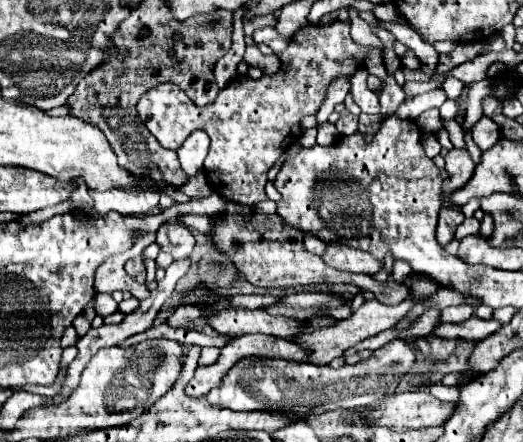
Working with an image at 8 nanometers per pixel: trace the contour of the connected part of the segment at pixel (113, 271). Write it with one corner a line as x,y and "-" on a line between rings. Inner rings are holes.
142,236
142,240
138,240
138,244
131,250
120,253
118,256
110,256
110,260
106,260
98,272
96,272
96,282
94,282
94,288
96,292
104,292
104,294
110,294
110,292
128,291
134,298
138,300
144,300
150,296
150,290
146,288
146,284
138,284
136,280
132,280
126,270
124,270
124,264
129,257
141,256
143,250
154,242
154,236

